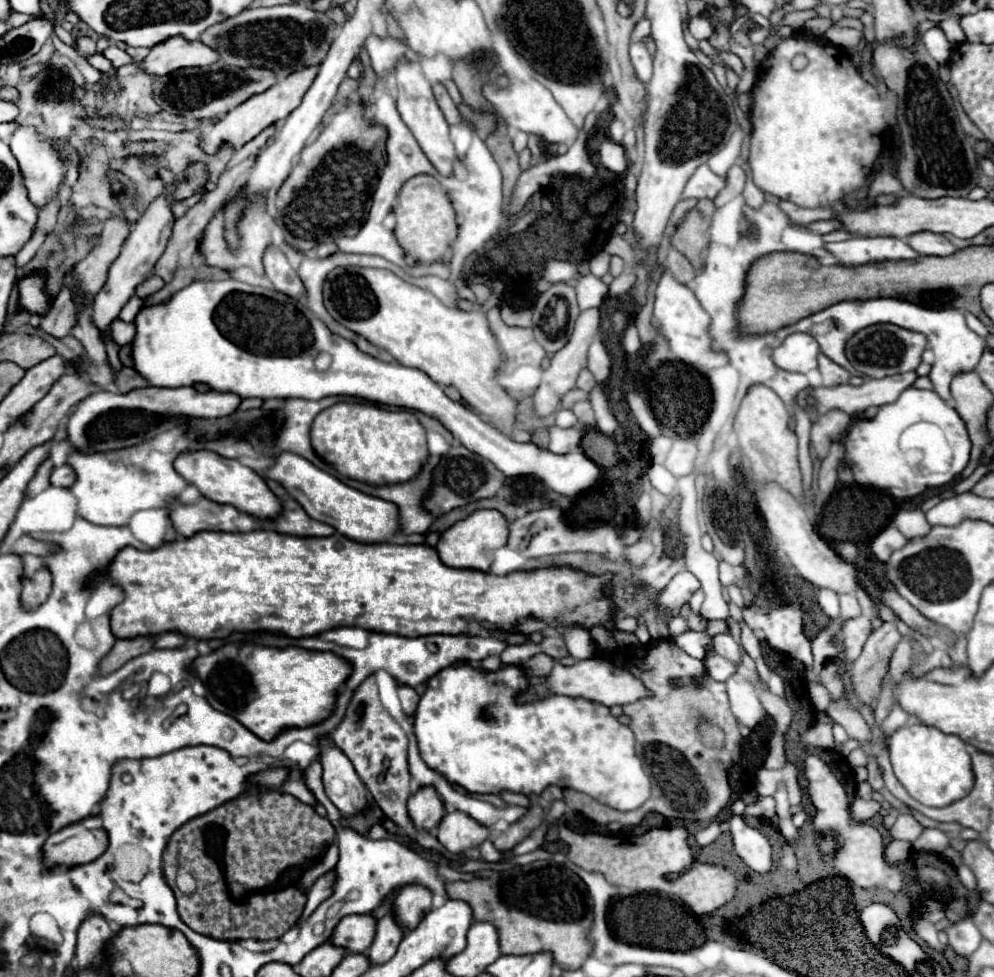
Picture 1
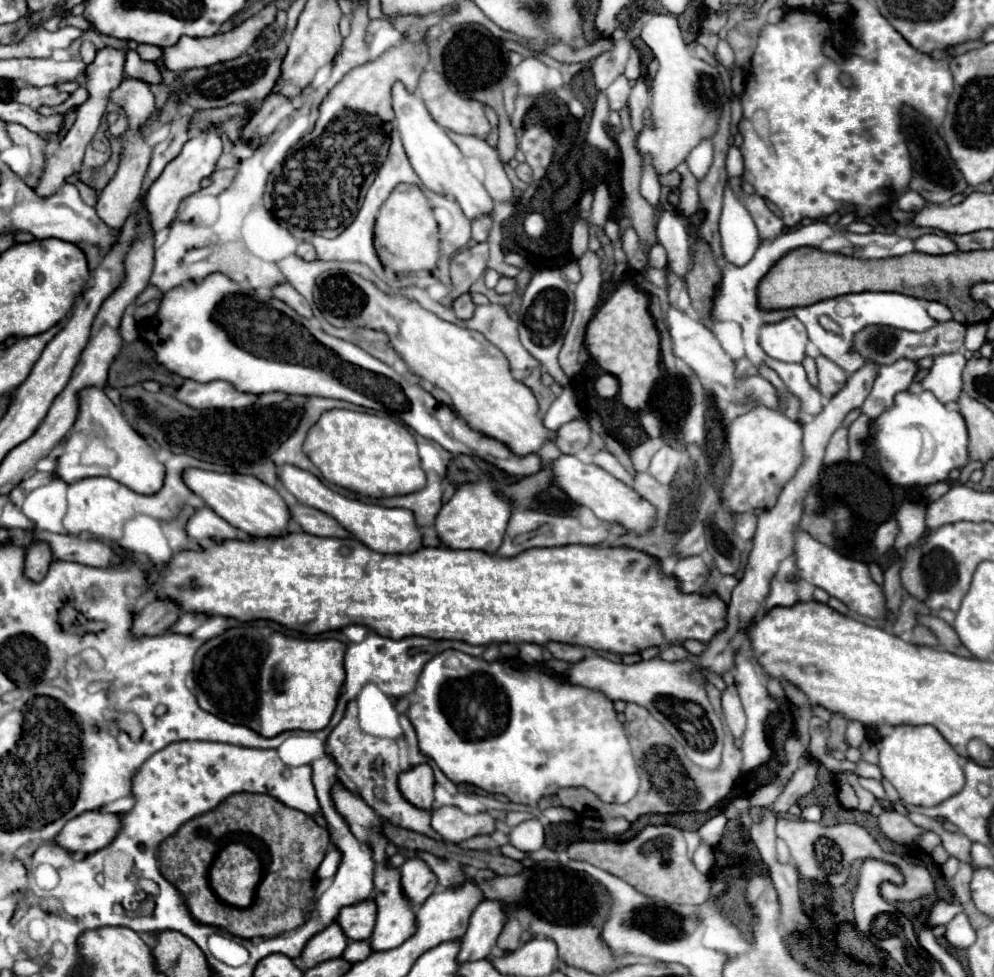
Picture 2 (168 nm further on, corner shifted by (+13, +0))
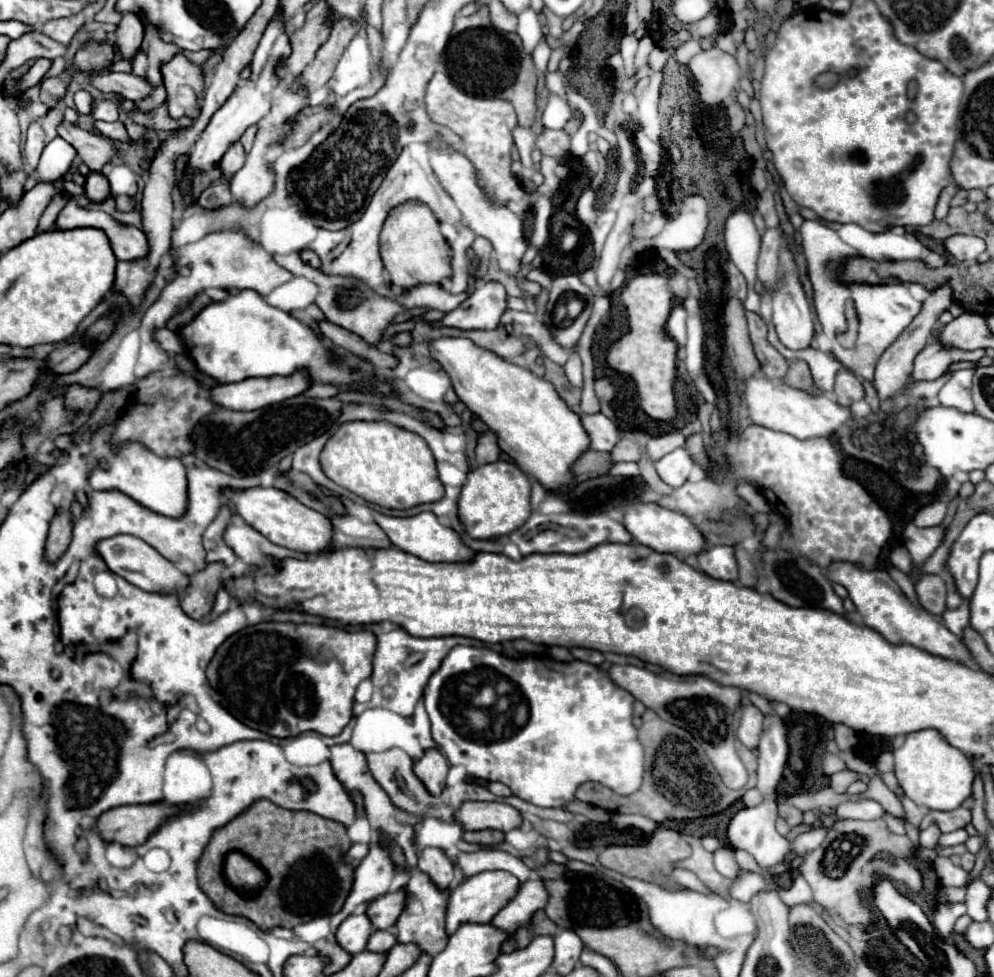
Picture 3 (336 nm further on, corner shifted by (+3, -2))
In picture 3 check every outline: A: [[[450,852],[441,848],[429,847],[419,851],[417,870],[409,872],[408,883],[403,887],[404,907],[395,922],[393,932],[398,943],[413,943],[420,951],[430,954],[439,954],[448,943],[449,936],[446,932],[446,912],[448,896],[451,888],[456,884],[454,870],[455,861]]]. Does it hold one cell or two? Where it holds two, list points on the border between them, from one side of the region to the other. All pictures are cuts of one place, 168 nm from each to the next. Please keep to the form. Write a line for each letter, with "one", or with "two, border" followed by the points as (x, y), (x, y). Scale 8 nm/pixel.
A: two, border (417, 870), (424, 872), (439, 888), (450, 888)

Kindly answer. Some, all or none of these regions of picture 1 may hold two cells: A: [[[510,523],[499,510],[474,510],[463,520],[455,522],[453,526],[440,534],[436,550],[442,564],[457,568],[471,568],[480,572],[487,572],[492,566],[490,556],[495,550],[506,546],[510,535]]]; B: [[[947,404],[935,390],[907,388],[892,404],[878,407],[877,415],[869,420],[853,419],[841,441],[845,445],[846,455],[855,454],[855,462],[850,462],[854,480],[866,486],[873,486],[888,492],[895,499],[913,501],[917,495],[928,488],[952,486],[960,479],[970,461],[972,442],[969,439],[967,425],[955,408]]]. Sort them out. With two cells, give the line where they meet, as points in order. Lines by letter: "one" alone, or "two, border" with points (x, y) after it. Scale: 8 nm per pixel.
A: one
B: one

